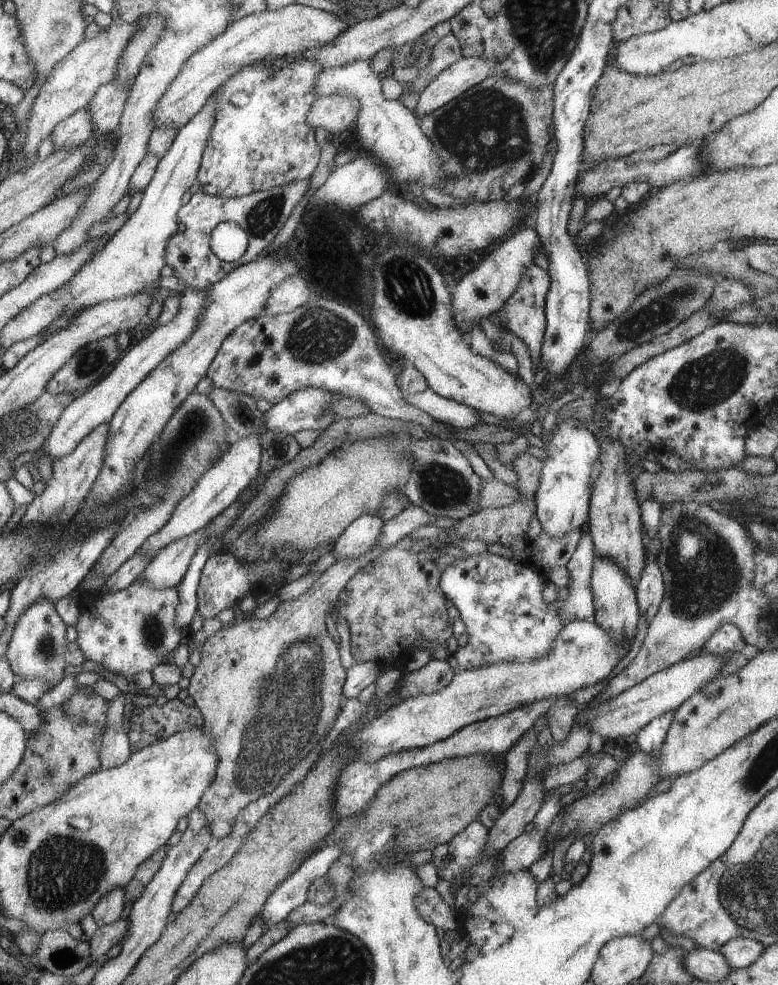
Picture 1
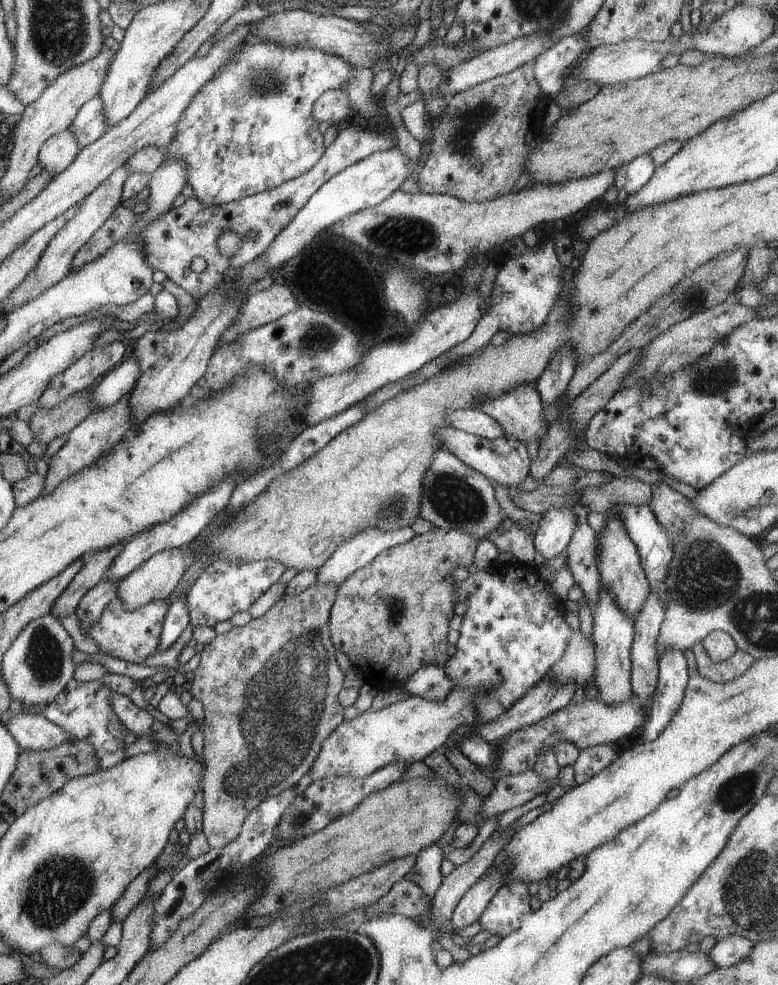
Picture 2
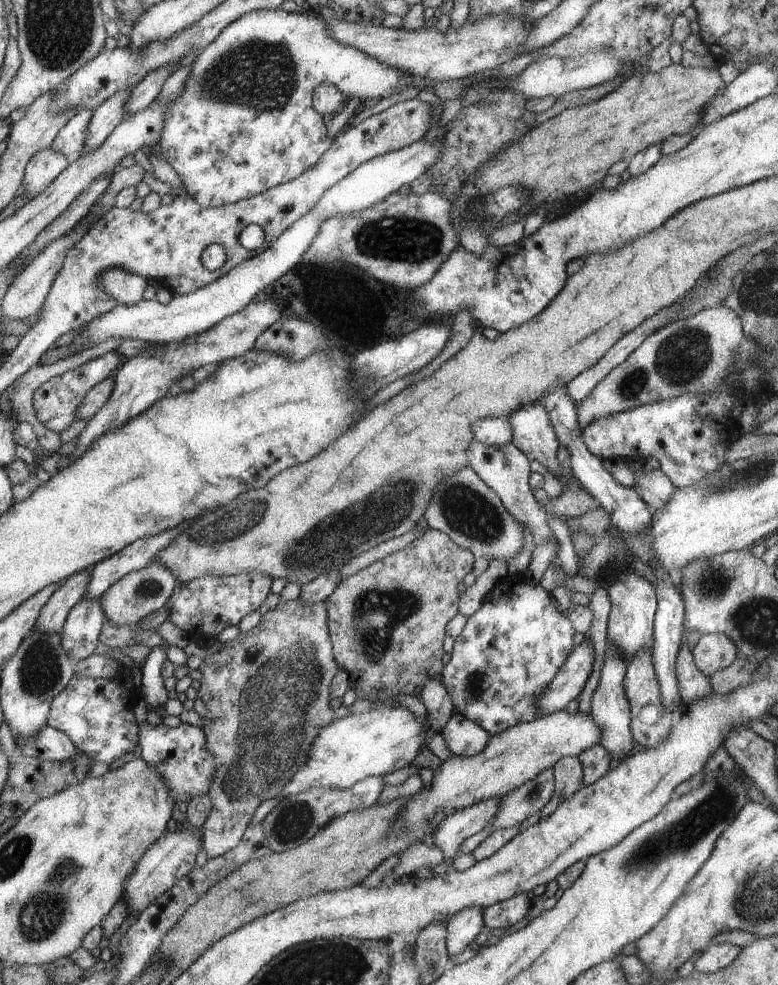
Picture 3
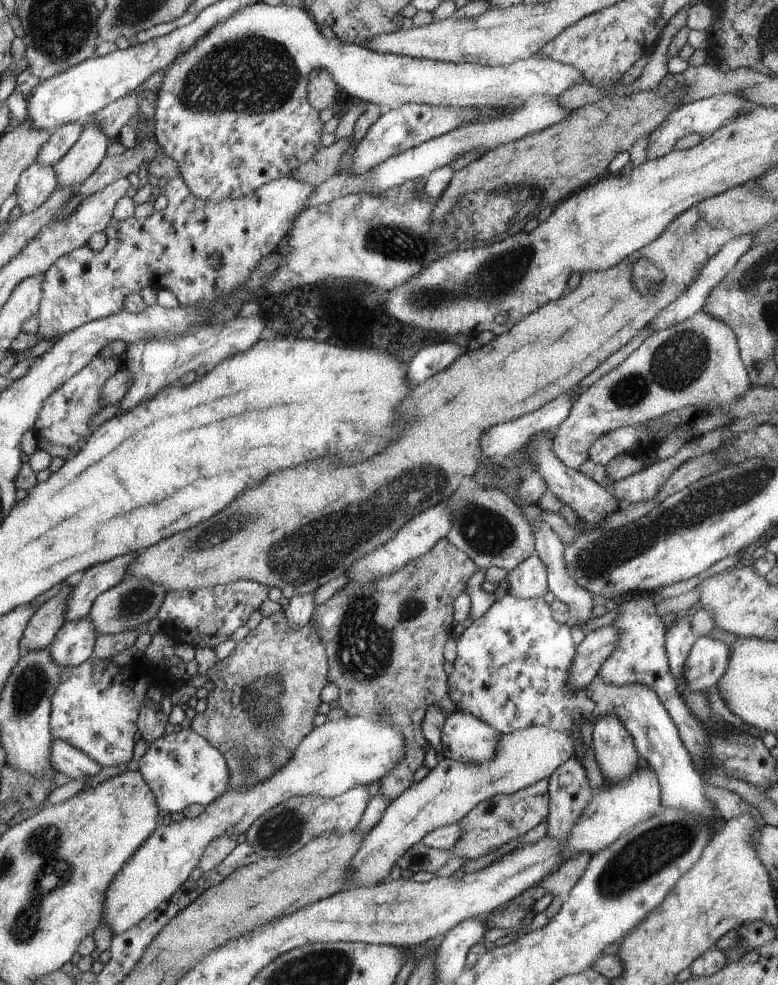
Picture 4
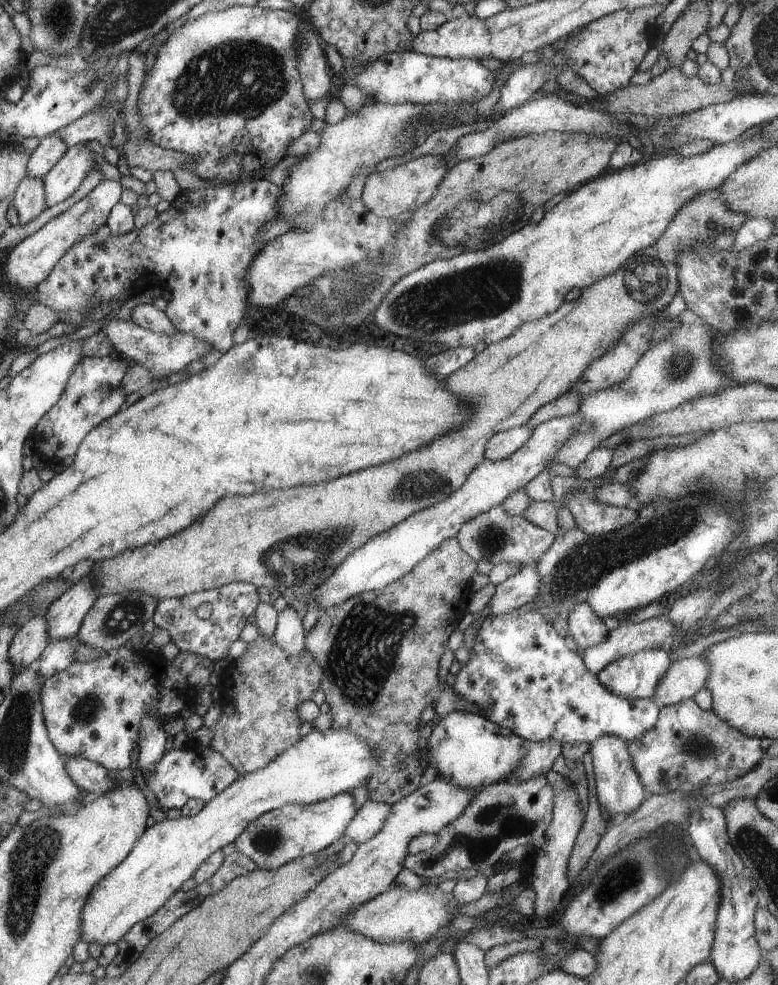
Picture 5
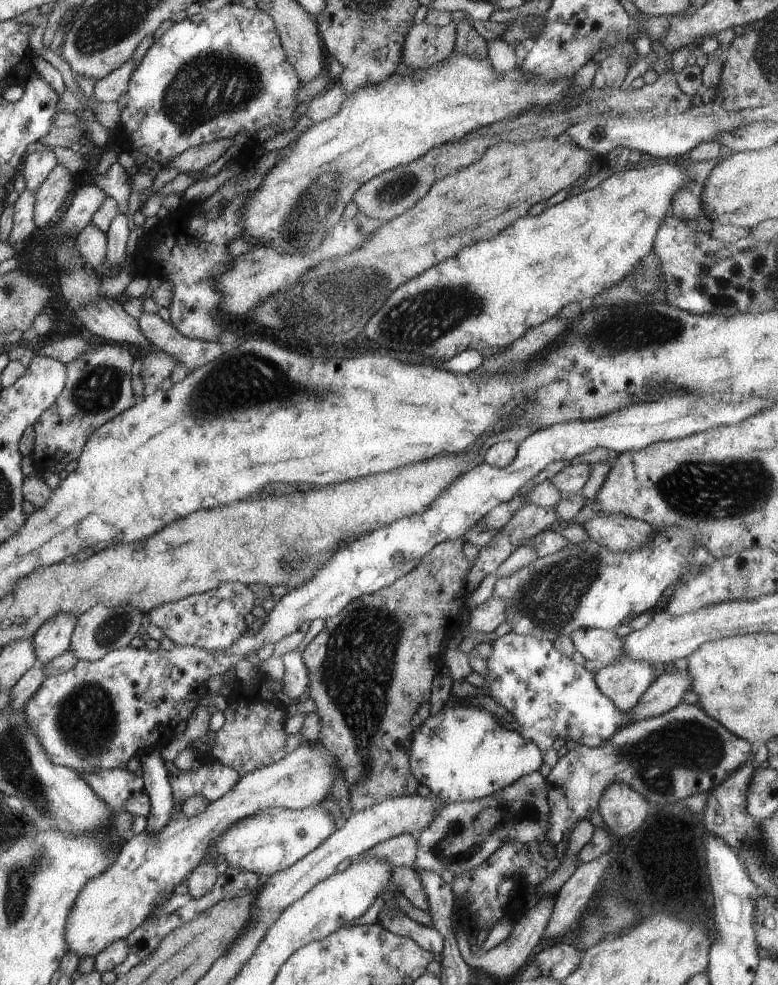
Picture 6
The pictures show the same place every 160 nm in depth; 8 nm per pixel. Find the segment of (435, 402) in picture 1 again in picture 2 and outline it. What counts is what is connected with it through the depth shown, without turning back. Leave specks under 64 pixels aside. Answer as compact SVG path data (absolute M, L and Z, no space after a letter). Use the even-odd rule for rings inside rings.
M476 407L448 410L446 412L446 422L454 429L487 440L495 440L506 436L504 428L494 418L491 418Z

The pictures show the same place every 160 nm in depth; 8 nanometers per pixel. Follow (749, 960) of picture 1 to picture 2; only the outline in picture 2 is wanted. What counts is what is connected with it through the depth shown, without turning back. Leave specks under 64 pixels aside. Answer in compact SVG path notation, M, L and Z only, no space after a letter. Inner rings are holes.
M731 935L718 940L717 944L707 954L716 967L729 968L738 964L752 952L755 943L739 935Z

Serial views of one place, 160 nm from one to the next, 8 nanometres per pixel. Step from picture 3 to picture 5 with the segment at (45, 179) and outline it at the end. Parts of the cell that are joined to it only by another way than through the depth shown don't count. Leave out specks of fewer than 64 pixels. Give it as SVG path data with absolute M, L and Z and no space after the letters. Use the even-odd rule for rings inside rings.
M26 176L21 182L20 188L13 194L12 206L19 216L19 224L24 226L34 220L44 209L46 191L43 179L33 179Z

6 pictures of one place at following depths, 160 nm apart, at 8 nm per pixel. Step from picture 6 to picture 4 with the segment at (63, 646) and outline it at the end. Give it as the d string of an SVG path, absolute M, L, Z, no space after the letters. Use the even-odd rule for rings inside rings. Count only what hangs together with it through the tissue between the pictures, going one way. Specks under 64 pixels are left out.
M130 552L87 569L84 572L85 577L74 587L72 596L70 596L65 621L76 622L76 620L88 616L96 598L125 578L128 566L134 562L138 553Z

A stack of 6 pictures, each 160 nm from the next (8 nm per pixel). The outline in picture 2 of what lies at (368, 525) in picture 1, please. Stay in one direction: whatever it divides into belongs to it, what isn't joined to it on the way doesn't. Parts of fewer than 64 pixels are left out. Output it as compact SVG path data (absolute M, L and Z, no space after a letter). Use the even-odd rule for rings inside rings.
M410 526L391 532L380 528L364 528L334 550L333 557L318 570L316 581L340 587L344 580L367 566L384 550L406 543L414 536L414 530Z

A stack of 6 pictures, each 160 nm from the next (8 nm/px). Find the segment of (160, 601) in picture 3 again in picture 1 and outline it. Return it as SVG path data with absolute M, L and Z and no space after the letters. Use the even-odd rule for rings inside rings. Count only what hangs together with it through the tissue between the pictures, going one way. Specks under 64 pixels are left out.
M206 526L200 528L195 534L184 536L162 548L152 558L152 562L146 566L146 570L139 576L139 580L144 578L154 588L178 587L188 572L198 546L204 542L204 530L206 530Z

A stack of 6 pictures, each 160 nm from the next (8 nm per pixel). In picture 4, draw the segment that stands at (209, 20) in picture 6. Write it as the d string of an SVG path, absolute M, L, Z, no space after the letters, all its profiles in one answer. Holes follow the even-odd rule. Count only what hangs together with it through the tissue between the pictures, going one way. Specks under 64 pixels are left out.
M258 2L244 10L234 12L232 17L220 22L214 30L202 38L188 52L166 69L164 82L158 88L154 134L161 151L178 162L180 176L196 198L208 202L220 202L226 198L241 198L261 189L262 186L283 177L290 177L304 162L310 161L322 148L322 124L318 112L306 100L306 86L310 74L324 70L334 76L334 82L344 85L344 91L356 101L372 103L377 107L397 109L402 104L480 108L504 99L532 96L557 98L568 88L586 83L586 76L576 66L563 64L547 57L533 55L510 65L486 66L454 62L434 62L410 58L404 55L380 54L337 40L327 39L312 15L303 8L268 6Z

